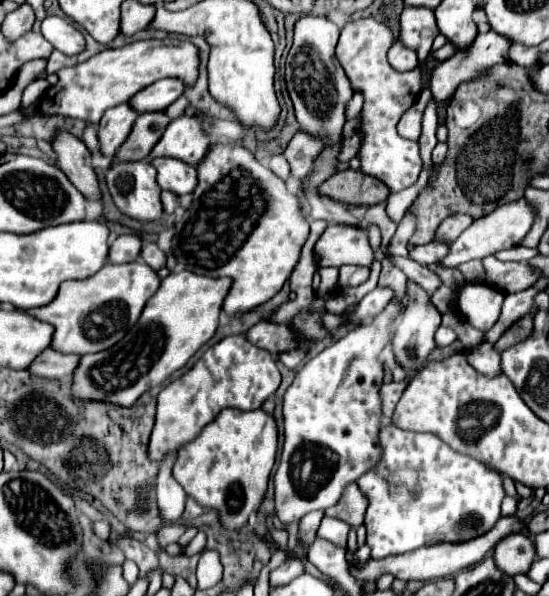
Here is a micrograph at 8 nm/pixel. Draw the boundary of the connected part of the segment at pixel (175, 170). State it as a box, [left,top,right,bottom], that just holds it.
[152,157,198,195]

